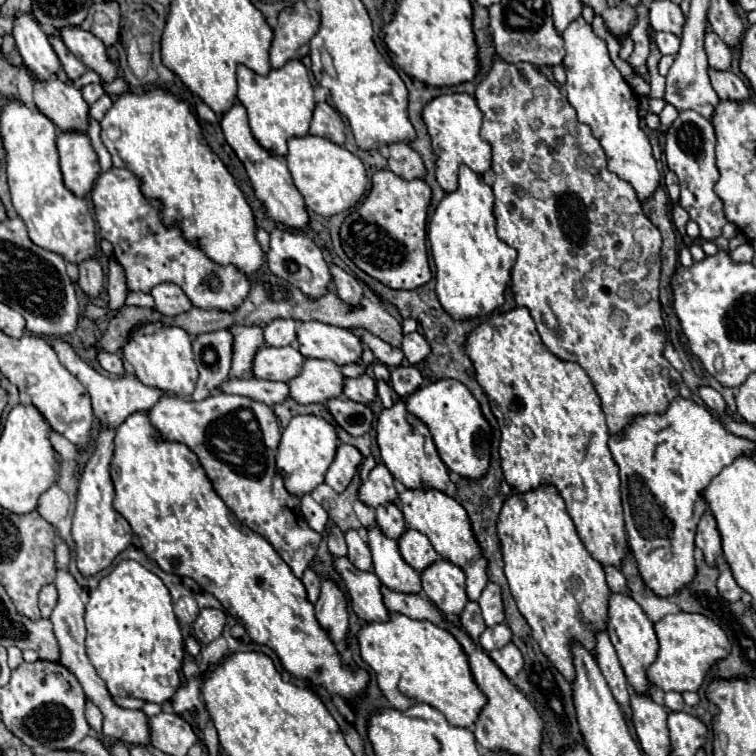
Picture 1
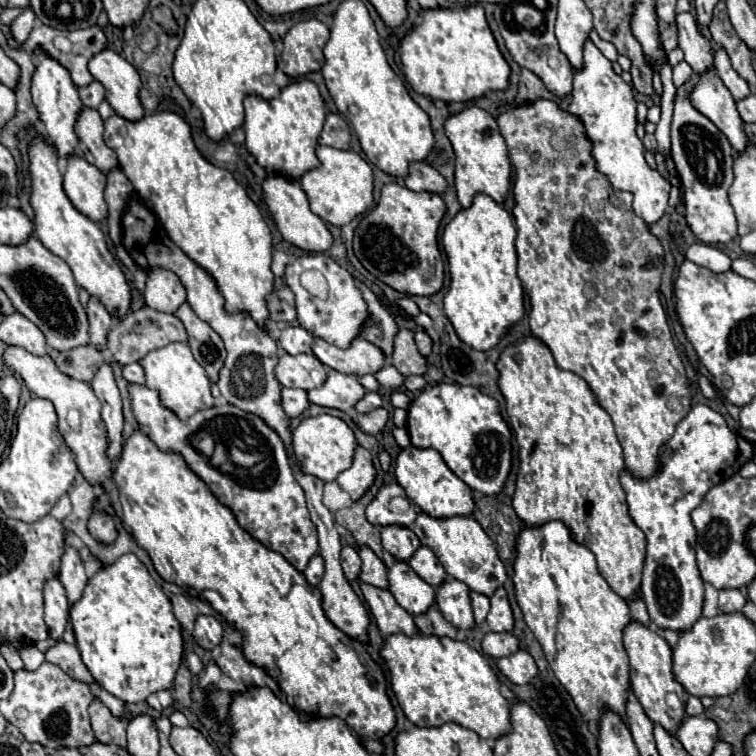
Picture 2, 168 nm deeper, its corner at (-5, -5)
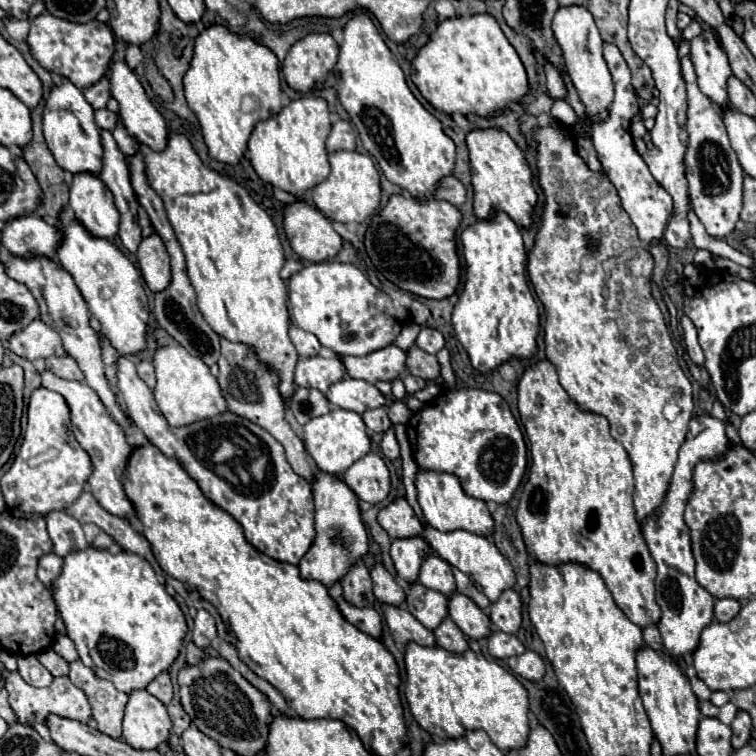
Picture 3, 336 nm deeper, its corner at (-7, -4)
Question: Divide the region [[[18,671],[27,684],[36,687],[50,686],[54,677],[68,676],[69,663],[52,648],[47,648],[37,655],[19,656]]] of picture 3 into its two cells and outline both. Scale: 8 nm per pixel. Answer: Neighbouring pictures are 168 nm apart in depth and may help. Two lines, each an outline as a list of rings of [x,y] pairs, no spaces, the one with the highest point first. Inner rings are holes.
[[[47,648],[36,655],[39,659],[39,662],[51,672],[52,676],[68,676],[70,669],[69,663],[63,659],[62,656],[59,656],[52,648]]]
[[[36,655],[19,656],[17,662],[19,674],[27,684],[36,687],[47,687],[53,682],[54,676],[39,662]]]

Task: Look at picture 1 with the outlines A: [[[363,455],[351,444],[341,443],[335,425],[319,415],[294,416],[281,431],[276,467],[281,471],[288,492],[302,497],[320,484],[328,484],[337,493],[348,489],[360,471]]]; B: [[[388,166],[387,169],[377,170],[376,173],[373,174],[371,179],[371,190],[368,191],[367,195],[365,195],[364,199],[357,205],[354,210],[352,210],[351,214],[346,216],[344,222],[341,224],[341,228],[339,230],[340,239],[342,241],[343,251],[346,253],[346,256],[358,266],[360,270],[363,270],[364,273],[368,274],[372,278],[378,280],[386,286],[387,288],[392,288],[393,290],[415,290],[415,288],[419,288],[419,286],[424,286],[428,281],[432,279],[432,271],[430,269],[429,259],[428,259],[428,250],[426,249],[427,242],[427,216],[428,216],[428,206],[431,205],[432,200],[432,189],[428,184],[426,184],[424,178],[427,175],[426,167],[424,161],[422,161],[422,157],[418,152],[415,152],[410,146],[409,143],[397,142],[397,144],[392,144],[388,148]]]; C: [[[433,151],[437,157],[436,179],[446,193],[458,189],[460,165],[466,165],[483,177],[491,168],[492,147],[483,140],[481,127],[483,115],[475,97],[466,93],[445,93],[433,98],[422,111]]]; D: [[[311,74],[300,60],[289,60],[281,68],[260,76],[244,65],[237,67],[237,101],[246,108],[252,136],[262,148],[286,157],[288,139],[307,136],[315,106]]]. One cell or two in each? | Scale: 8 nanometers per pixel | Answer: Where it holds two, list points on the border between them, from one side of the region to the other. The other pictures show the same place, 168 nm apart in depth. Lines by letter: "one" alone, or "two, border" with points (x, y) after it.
A: two, border (340, 442), (333, 460), (325, 471), (325, 482)
B: two, border (387, 169), (389, 168), (403, 179), (409, 180), (416, 177), (423, 179)
C: one
D: one

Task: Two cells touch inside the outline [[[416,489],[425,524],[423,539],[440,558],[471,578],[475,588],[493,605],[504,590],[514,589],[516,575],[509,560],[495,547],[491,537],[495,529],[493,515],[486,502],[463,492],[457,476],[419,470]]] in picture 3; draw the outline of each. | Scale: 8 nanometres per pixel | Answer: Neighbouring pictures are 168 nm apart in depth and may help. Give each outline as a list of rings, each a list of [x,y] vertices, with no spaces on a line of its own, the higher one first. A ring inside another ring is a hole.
[[[419,470],[416,473],[416,489],[418,492],[419,505],[423,512],[423,523],[440,532],[454,532],[454,530],[465,530],[471,534],[492,537],[495,529],[493,515],[487,508],[486,502],[471,498],[463,492],[457,476],[448,473]]]
[[[425,525],[422,533],[423,539],[430,544],[432,551],[435,551],[440,558],[457,567],[460,572],[471,578],[475,588],[489,599],[493,605],[504,590],[514,589],[516,575],[509,560],[499,552],[492,539],[489,537],[471,534],[465,530],[454,530],[454,532],[440,532],[436,528]]]

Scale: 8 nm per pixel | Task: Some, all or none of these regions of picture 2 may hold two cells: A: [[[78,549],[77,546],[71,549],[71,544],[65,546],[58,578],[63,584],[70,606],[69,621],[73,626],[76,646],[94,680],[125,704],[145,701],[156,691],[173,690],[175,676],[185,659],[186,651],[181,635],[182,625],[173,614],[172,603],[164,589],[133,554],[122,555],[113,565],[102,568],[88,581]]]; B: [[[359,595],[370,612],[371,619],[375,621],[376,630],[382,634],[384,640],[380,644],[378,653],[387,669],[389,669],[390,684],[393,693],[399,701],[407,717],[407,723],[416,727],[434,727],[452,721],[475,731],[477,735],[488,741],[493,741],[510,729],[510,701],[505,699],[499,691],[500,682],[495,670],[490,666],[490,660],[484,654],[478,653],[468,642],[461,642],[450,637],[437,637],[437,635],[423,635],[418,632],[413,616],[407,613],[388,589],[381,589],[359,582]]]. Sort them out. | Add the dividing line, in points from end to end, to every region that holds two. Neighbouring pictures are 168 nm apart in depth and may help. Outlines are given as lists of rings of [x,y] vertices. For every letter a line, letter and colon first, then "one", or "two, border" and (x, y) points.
A: two, border (88, 581), (80, 598), (70, 606)
B: two, border (417, 631), (411, 635), (393, 632), (384, 638)

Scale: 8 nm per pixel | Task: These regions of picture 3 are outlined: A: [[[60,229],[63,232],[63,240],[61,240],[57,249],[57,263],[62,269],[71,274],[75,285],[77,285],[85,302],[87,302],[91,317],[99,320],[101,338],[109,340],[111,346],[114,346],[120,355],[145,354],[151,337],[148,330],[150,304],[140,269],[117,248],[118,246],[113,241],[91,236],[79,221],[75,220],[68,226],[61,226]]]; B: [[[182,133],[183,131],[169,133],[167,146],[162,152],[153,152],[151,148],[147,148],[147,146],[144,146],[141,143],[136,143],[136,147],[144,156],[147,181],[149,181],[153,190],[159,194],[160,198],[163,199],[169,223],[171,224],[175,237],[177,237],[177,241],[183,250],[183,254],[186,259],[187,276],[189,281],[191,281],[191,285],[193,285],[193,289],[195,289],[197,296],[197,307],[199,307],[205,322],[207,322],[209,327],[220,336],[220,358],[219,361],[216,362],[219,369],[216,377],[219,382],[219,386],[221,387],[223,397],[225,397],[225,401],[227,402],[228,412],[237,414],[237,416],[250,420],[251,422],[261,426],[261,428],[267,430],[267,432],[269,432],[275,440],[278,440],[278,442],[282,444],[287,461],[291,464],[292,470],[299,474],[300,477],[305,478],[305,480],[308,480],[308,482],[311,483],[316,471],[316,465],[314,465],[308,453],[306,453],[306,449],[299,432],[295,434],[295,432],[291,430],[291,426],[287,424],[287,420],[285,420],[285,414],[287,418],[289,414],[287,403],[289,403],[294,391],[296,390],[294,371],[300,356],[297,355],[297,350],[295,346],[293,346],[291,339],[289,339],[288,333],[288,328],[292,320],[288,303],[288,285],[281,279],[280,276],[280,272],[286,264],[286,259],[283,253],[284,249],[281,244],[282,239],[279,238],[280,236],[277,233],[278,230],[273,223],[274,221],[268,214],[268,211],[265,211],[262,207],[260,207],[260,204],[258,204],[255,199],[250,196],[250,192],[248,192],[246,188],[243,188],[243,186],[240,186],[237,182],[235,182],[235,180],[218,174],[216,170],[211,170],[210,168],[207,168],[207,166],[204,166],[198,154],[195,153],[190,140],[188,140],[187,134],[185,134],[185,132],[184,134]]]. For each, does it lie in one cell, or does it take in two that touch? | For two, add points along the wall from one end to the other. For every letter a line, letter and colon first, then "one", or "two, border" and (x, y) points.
A: one
B: two, border (220, 339), (228, 339), (247, 345), (254, 355), (276, 376), (276, 388), (286, 404)

